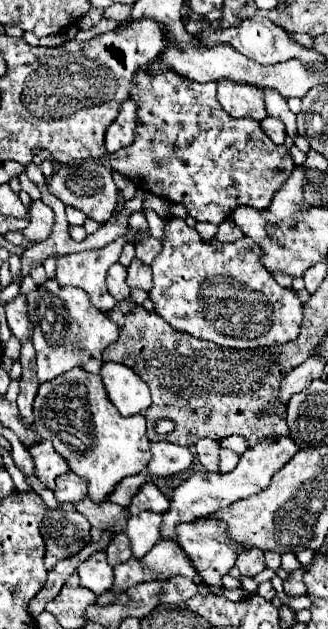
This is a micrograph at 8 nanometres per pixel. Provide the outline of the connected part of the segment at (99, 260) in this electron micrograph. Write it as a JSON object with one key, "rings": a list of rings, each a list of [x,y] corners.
{"rings":[[[127,234],[119,236],[117,240],[113,240],[111,244],[99,248],[99,250],[91,250],[91,252],[79,252],[79,254],[67,254],[67,256],[61,256],[57,258],[57,274],[55,274],[55,280],[61,284],[61,286],[77,286],[77,288],[83,288],[92,304],[102,311],[110,311],[113,309],[119,301],[117,301],[107,289],[107,270],[111,264],[115,264],[119,260],[119,254],[121,254],[121,248],[123,244],[127,242]]]}

